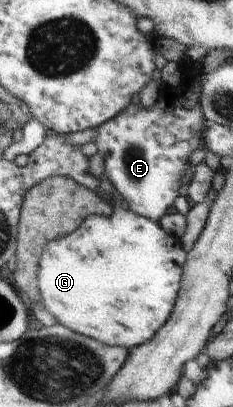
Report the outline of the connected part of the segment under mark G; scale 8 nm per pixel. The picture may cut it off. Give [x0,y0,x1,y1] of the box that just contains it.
[37,203,186,350]

